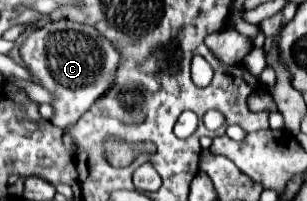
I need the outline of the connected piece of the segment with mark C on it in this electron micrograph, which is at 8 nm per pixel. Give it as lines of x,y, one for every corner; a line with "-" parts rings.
71,20
49,22
43,28
33,30
21,44
19,54
27,64
29,74
53,94
55,100
51,106
55,114
51,116
51,122
59,128
75,124
89,106
109,90
119,66
119,52
103,34

